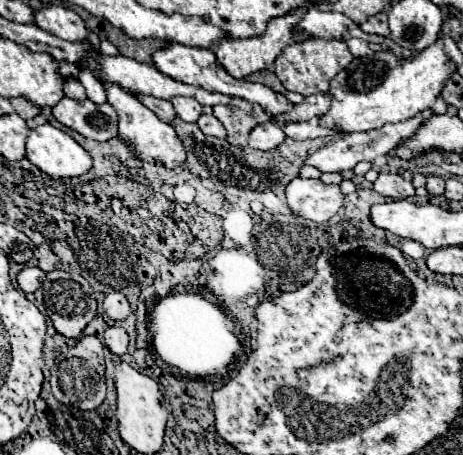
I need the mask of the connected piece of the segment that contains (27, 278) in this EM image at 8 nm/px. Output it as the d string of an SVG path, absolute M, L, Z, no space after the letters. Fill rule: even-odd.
M24 267L16 281L24 293L34 293L40 287L44 277L46 277L46 273L40 267Z

